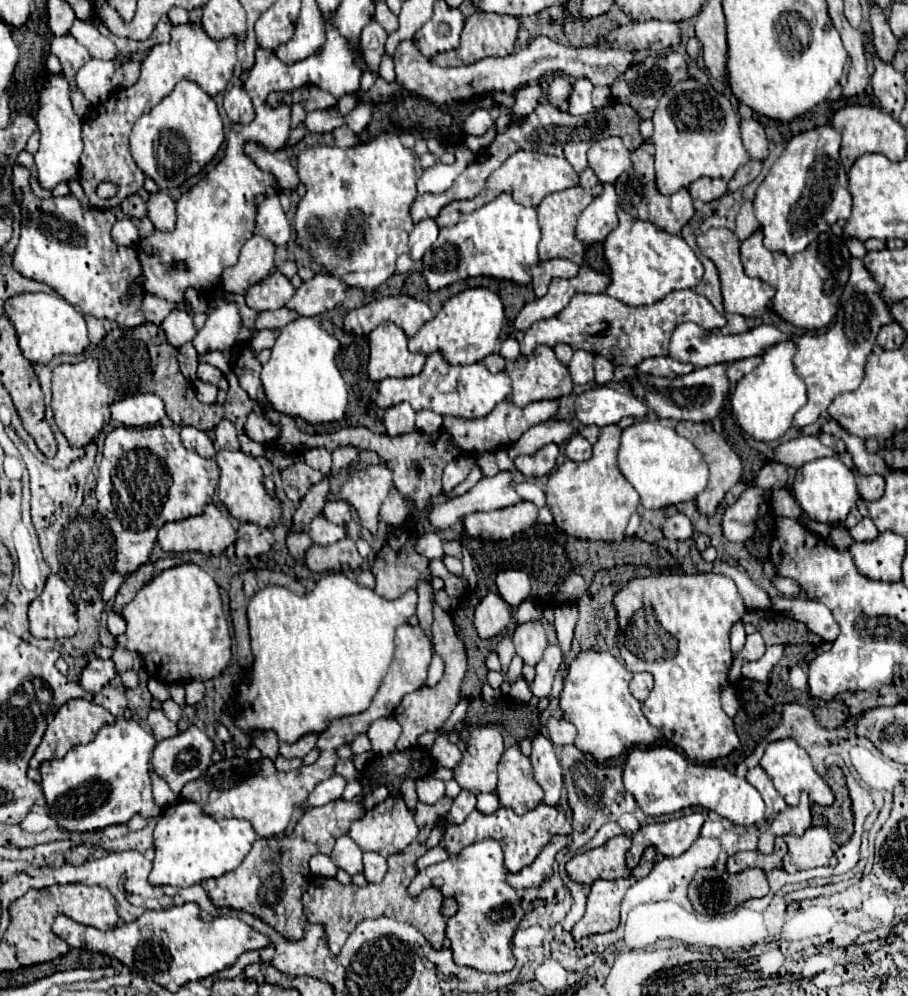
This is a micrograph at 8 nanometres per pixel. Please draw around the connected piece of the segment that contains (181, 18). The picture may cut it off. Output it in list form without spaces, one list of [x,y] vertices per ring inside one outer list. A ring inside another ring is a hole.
[[[173,7],[169,11],[169,19],[173,25],[185,25],[185,23],[189,23],[189,13],[183,7]]]

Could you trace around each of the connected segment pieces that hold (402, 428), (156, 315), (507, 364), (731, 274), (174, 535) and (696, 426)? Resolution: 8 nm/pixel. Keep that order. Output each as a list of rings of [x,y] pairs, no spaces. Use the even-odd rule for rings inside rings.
[[[399,403],[395,407],[389,407],[385,411],[385,429],[387,429],[387,435],[389,437],[395,437],[395,435],[405,435],[405,433],[411,433],[415,431],[415,411],[411,405],[407,403]]]
[[[145,293],[145,297],[143,297],[143,315],[145,315],[147,321],[159,325],[171,313],[171,309],[187,309],[189,311],[189,307],[185,303],[169,303],[169,301],[159,299],[151,293]]]
[[[539,345],[533,355],[525,357],[517,357],[515,361],[505,361],[501,355],[489,355],[483,359],[483,365],[491,371],[491,373],[497,373],[497,371],[507,371],[509,377],[511,377],[511,387],[513,387],[513,393],[511,393],[511,401],[517,405],[517,407],[525,407],[533,401],[543,401],[543,399],[559,399],[563,395],[569,395],[571,389],[573,389],[573,381],[571,381],[571,375],[569,375],[569,369],[557,361],[553,349],[545,347],[545,345]]]
[[[711,227],[709,231],[701,233],[697,237],[697,245],[705,257],[709,257],[715,267],[719,269],[719,279],[721,279],[721,293],[723,293],[723,305],[727,313],[739,313],[743,317],[761,317],[773,299],[775,291],[763,283],[761,279],[751,279],[745,275],[741,259],[739,259],[739,239],[731,229],[717,229]]]
[[[209,503],[201,515],[187,517],[183,521],[165,523],[157,533],[157,543],[167,553],[201,551],[205,555],[221,555],[231,543],[235,543],[235,539],[237,539],[237,531],[233,529],[229,517],[225,517],[213,503]]]
[[[679,421],[675,431],[681,435],[681,437],[687,437],[699,451],[701,455],[705,457],[707,465],[709,465],[709,483],[705,487],[705,491],[701,491],[695,499],[697,503],[697,511],[705,517],[711,517],[715,515],[719,503],[723,501],[725,493],[741,479],[741,471],[743,471],[743,465],[741,465],[741,459],[737,457],[737,453],[725,443],[725,439],[713,431],[713,427],[709,423],[693,423],[693,421]]]

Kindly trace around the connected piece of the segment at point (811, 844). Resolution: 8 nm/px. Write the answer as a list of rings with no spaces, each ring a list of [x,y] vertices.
[[[811,827],[801,837],[783,837],[789,851],[783,857],[783,869],[795,873],[813,867],[835,867],[837,859],[833,853],[833,839],[825,827]]]

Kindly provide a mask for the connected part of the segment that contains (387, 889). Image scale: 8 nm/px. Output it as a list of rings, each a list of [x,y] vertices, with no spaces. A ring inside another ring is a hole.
[[[443,797],[433,805],[427,805],[421,801],[417,803],[415,823],[419,825],[419,837],[415,837],[415,841],[403,853],[395,853],[389,857],[389,871],[381,883],[367,883],[363,887],[357,887],[357,885],[341,885],[337,879],[323,879],[323,877],[313,879],[313,883],[309,885],[309,889],[303,895],[303,911],[305,911],[309,923],[323,925],[325,935],[327,935],[327,945],[333,955],[337,955],[341,951],[343,943],[347,941],[347,937],[351,935],[351,931],[355,929],[355,925],[359,921],[369,919],[369,917],[381,917],[381,915],[389,915],[389,917],[401,919],[401,921],[417,927],[425,935],[425,939],[433,945],[433,949],[443,947],[443,939],[445,939],[445,917],[441,915],[443,895],[439,893],[439,889],[429,887],[421,895],[409,897],[407,885],[417,875],[415,859],[427,851],[425,849],[427,835],[437,825],[437,821],[449,813],[451,803],[453,803],[451,797]]]

